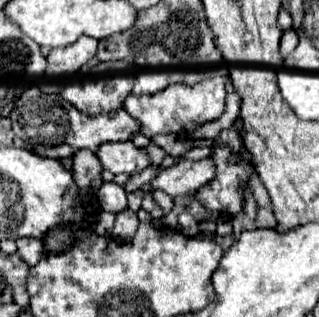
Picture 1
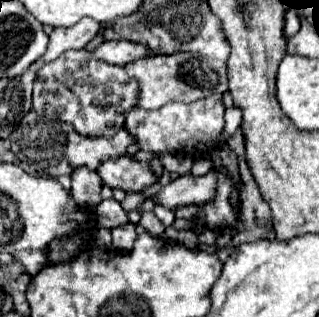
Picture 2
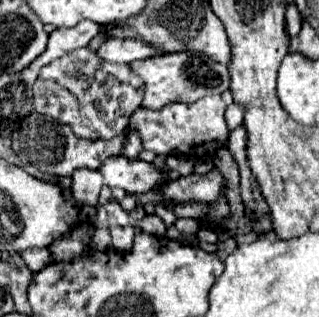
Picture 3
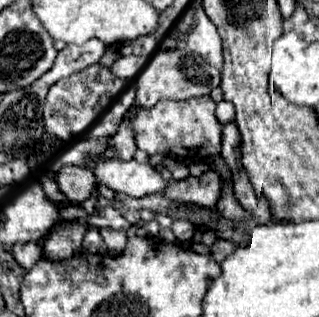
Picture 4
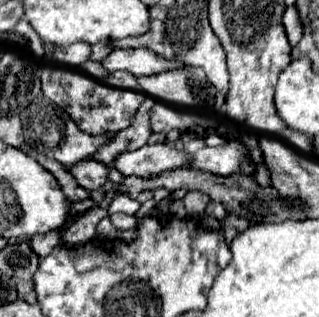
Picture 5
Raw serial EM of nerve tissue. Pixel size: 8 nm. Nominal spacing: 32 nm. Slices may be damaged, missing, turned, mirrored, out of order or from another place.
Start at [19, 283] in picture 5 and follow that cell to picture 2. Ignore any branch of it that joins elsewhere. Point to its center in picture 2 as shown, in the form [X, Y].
[14, 277]

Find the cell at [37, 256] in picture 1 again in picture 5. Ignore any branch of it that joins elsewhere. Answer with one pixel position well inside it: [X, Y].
[43, 245]

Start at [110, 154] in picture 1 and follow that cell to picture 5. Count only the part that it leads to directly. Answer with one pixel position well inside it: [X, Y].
[151, 160]

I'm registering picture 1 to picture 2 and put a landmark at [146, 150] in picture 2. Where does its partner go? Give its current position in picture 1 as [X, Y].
[147, 134]

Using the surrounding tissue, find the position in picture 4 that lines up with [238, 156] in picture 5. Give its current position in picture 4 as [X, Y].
[225, 182]

